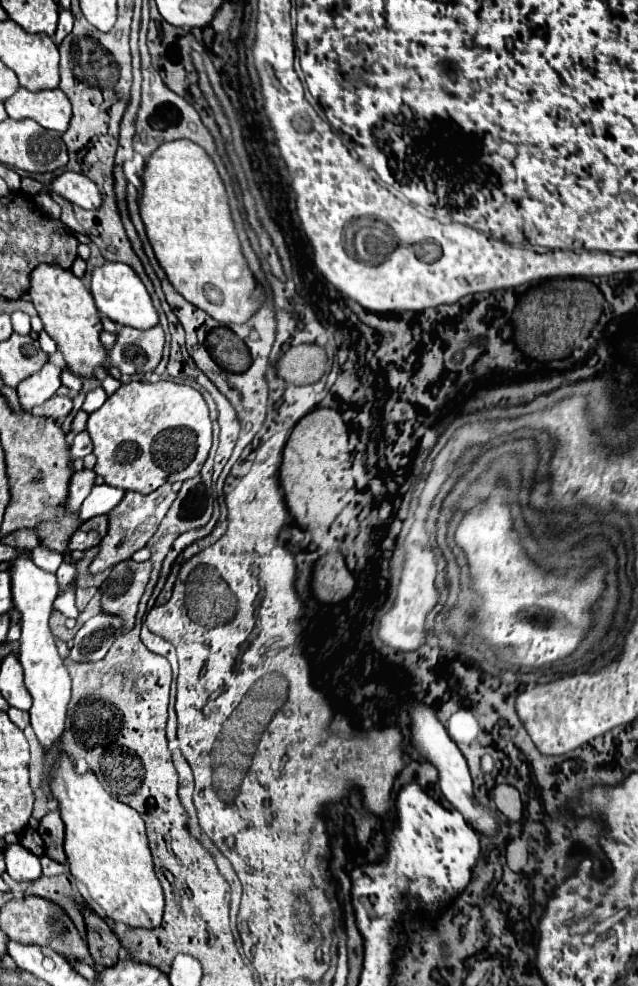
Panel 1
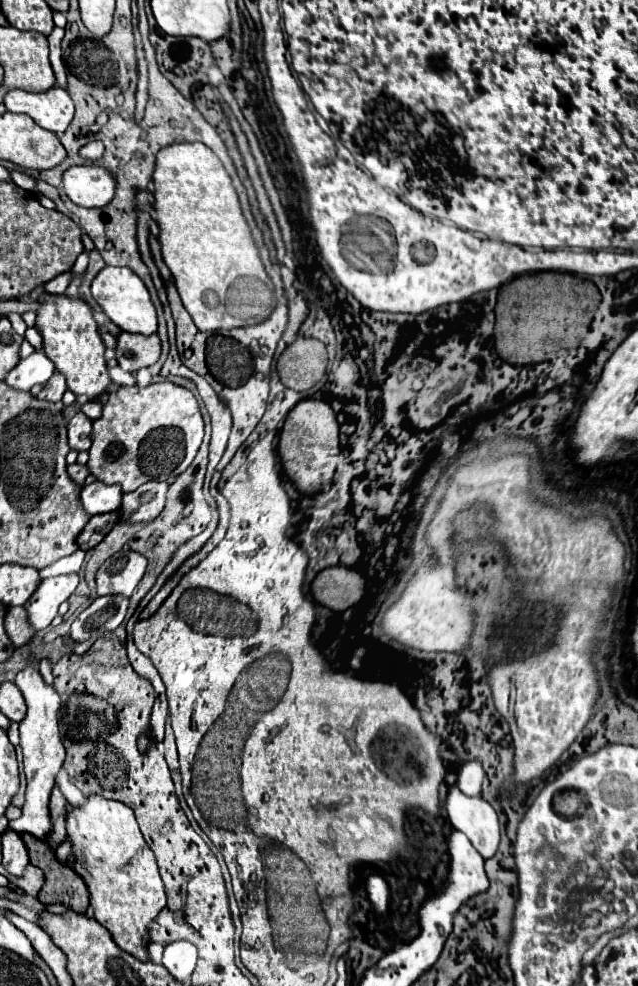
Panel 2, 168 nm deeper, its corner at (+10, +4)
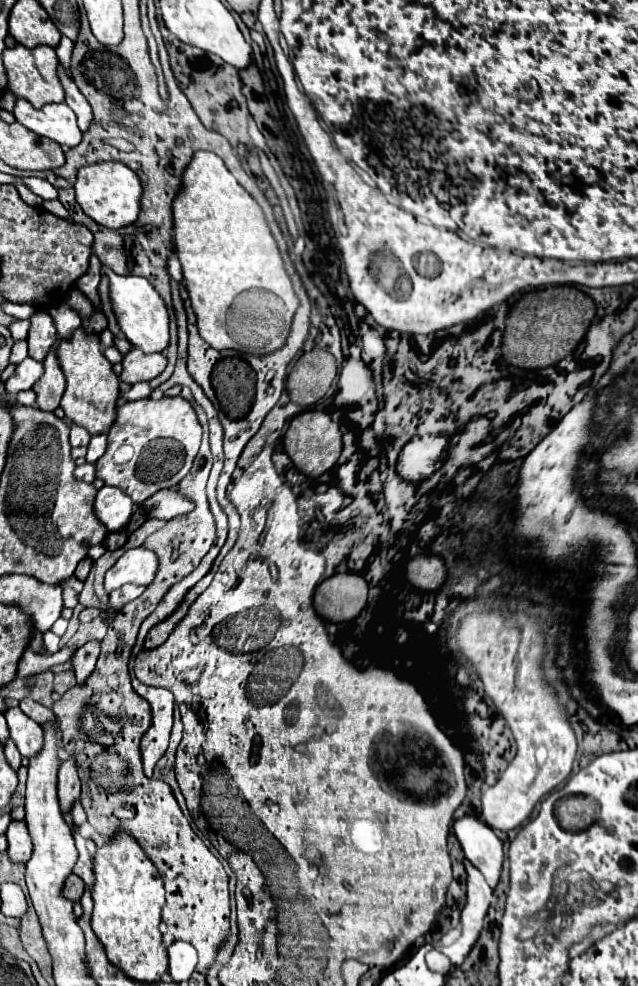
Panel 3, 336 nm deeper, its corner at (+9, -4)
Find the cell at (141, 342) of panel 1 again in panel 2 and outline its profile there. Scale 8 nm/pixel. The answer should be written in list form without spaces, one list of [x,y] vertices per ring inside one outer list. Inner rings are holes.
[[[121,331],[117,335],[115,355],[117,355],[117,363],[123,371],[135,373],[141,367],[149,367],[161,355],[159,335],[153,333],[147,337],[147,335],[135,335],[135,333]]]

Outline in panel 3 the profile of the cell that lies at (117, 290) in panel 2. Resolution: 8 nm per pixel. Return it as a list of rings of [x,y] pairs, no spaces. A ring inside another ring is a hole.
[[[110,273],[110,297],[112,297],[118,325],[134,347],[142,349],[144,353],[162,353],[168,347],[170,343],[168,309],[166,309],[164,299],[150,285],[150,281],[146,281],[144,277],[136,277],[136,275],[122,277],[116,273]]]

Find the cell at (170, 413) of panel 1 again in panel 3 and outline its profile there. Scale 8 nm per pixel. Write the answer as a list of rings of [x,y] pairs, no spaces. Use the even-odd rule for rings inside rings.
[[[182,397],[138,399],[118,407],[118,417],[108,431],[108,449],[96,461],[96,477],[122,489],[134,503],[144,503],[156,491],[178,485],[190,471],[200,449],[202,427],[192,405]]]

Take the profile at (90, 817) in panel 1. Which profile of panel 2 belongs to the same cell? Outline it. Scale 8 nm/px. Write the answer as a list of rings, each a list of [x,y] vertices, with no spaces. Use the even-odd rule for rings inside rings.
[[[89,793],[81,805],[69,807],[65,821],[67,839],[71,841],[75,855],[75,861],[69,867],[79,873],[89,889],[93,917],[111,931],[115,943],[123,951],[141,961],[149,959],[145,937],[149,923],[165,907],[165,891],[155,855],[139,831],[133,809],[125,807],[125,803]]]

